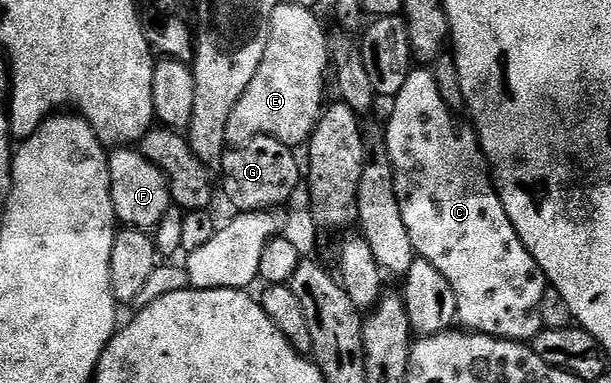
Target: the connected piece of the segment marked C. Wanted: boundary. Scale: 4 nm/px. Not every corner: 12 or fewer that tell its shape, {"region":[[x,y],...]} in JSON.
{"region":[[428,69],[384,140],[461,328],[528,343],[546,280]]}

